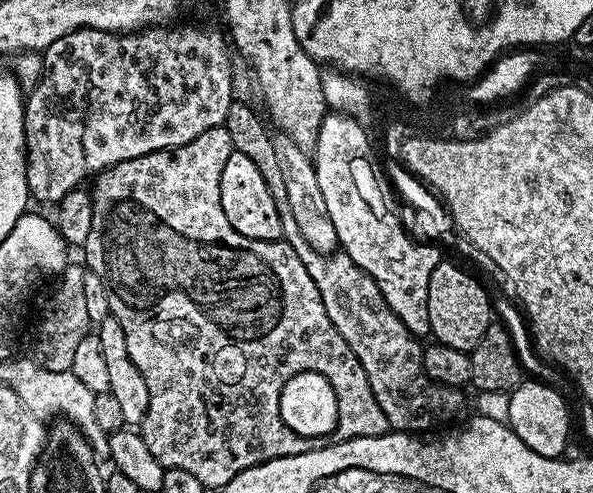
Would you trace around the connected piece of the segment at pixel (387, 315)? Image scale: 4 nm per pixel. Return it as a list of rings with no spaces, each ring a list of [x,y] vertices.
[[[241,99],[231,101],[224,122],[228,139],[232,139],[234,152],[248,155],[248,159],[256,163],[264,183],[268,183],[268,191],[272,191],[272,199],[280,215],[282,237],[294,248],[296,255],[300,255],[300,263],[308,267],[308,275],[312,275],[312,283],[316,283],[320,291],[328,319],[332,319],[336,331],[344,335],[344,343],[348,343],[356,359],[360,359],[360,367],[364,367],[364,375],[368,375],[372,395],[376,395],[376,403],[380,403],[380,411],[384,411],[391,430],[422,435],[425,429],[434,429],[452,420],[462,409],[463,390],[436,383],[427,375],[422,362],[423,342],[408,331],[408,327],[404,327],[388,307],[372,275],[352,263],[346,253],[317,253],[300,235],[300,227],[292,217],[292,207],[288,207],[288,191],[284,191],[284,175],[280,175],[280,162],[276,160],[274,137],[266,130],[267,122],[263,121],[257,111]]]

